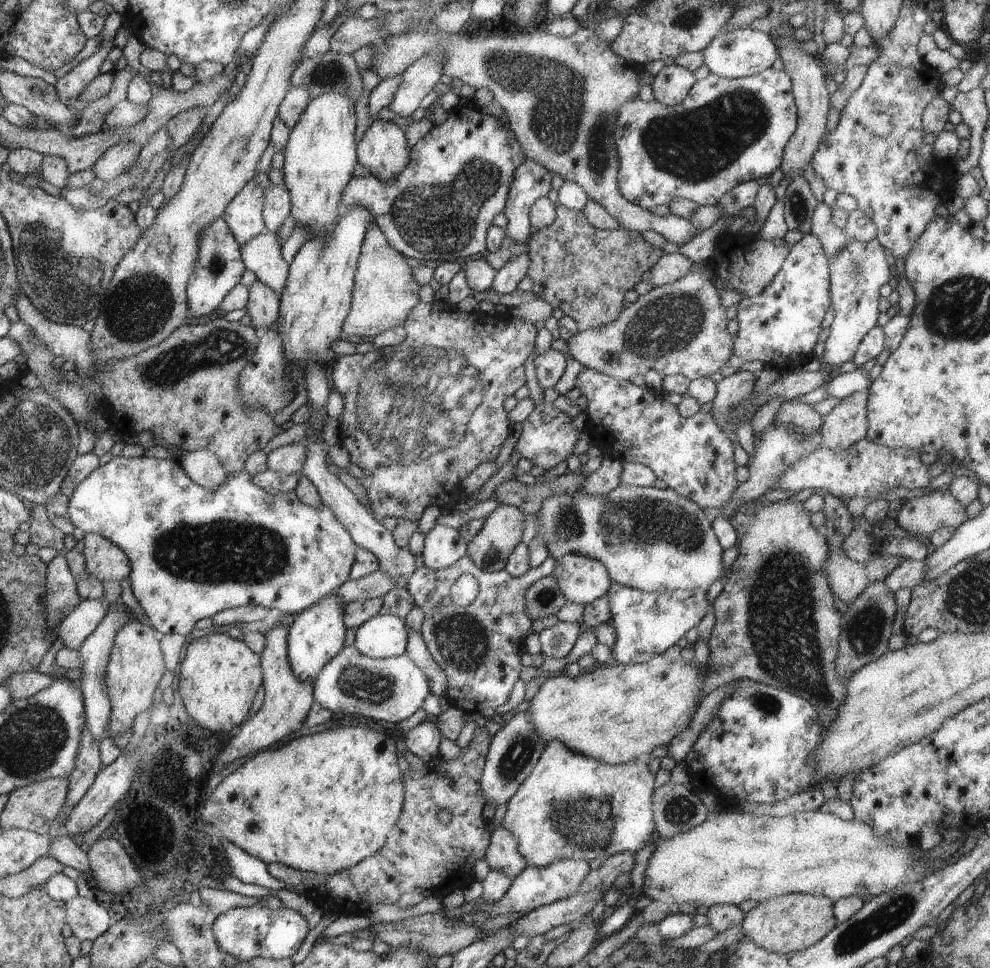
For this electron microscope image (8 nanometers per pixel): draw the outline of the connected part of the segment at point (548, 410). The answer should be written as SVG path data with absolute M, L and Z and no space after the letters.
M538 403L530 416L520 425L522 427L521 436L516 443L515 450L521 456L530 460L534 466L543 470L552 470L558 462L564 462L573 454L572 448L578 440L578 428L574 426L573 420L570 420L562 410L556 410L552 403Z

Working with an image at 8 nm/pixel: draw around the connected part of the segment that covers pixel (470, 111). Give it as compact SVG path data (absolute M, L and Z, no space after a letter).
M456 106L447 113L444 123L433 125L432 130L411 147L408 166L392 184L369 175L352 178L344 190L343 204L368 207L374 216L374 224L383 229L392 248L402 256L418 258L424 264L431 265L438 260L452 262L486 252L486 230L490 230L492 218L504 210L504 204L510 198L515 172L526 160L523 145L516 140L506 119L486 116L472 106Z

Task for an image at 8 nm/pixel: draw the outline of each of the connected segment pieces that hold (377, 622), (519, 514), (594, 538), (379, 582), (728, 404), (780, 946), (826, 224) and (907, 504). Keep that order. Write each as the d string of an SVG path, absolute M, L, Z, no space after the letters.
M378 613L356 632L354 646L368 657L385 659L407 652L408 629L400 617Z
M501 504L487 516L482 532L468 542L468 556L486 572L505 570L512 551L522 541L526 515L520 508Z
M620 485L614 488L611 492L604 496L600 494L588 494L584 490L574 492L572 494L556 494L556 496L550 496L542 502L542 508L536 512L537 524L540 524L544 528L544 546L546 550L551 554L555 560L562 558L564 554L582 554L582 556L588 556L592 560L599 560L602 564L605 564L607 571L612 577L612 582L628 586L642 592L657 592L672 591L676 589L682 589L686 591L694 590L696 588L710 588L716 580L720 580L722 576L729 574L724 566L723 552L725 548L719 543L718 537L715 535L714 526L711 524L711 520L706 516L704 509L700 508L696 502L690 500L690 498L684 498L680 496L676 490L672 488L660 489L657 487L638 487L634 485Z
M379 570L363 576L362 579L348 579L334 596L342 598L342 604L352 601L365 601L368 599L381 599L394 588L394 580L388 578L386 572Z
M735 371L734 374L723 377L717 384L717 393L710 413L728 436L734 437L736 430L728 424L726 416L734 406L738 406L742 400L746 400L752 394L756 378L752 372Z
M792 893L759 902L745 914L742 930L744 938L767 949L768 952L802 952L818 944L830 931L839 926L834 913L835 901L831 897Z
M817 203L810 233L820 240L824 252L829 258L834 258L846 246L848 240L842 230L836 229L834 222L832 222L831 206L826 203Z
M935 490L922 497L915 497L903 501L900 514L895 518L898 526L903 530L910 532L913 536L922 536L928 538L933 532L940 528L948 527L957 529L963 522L968 519L966 509L949 490Z

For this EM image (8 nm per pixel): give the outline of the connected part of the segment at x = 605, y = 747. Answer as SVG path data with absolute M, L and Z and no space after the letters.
M653 656L648 662L633 665L618 664L616 662L612 664L598 664L594 670L588 672L582 671L582 674L575 678L565 675L564 672L561 672L560 676L548 677L533 699L524 705L524 710L530 714L530 720L532 724L534 724L534 728L536 728L536 734L538 734L546 744L548 744L550 740L558 740L558 742L564 742L564 744L566 744L570 750L574 750L576 754L584 754L584 756L588 756L588 758L593 758L594 760L599 760L609 765L624 764L631 760L648 757L649 753L651 753L656 746L667 746L676 735L679 735L685 730L686 726L691 722L691 717L696 710L696 704L698 704L698 700L700 700L700 688L702 688L702 684L704 684L706 672L708 672L708 669L702 670L702 668L698 668L696 664L684 662L681 657L678 657L676 660L668 660L668 658L664 658L664 656Z

